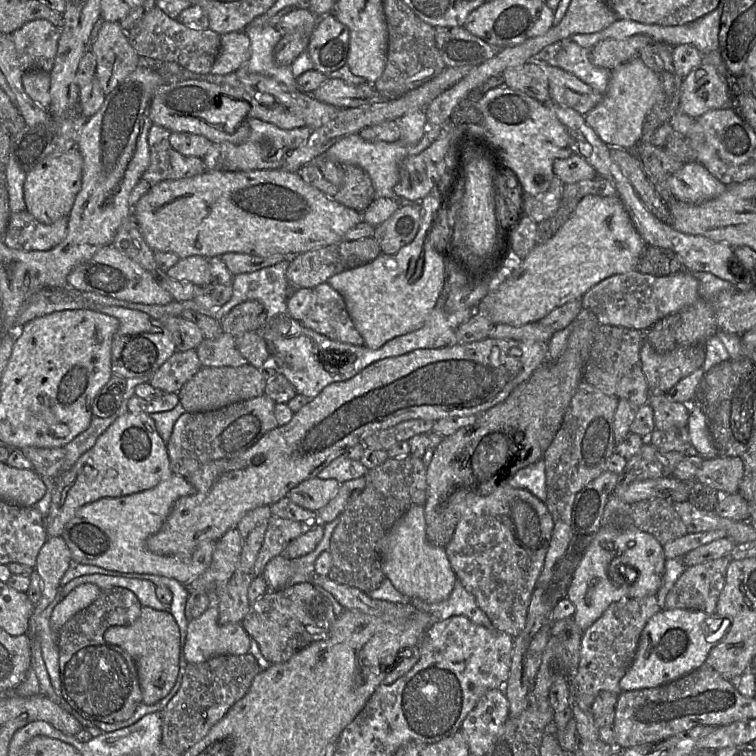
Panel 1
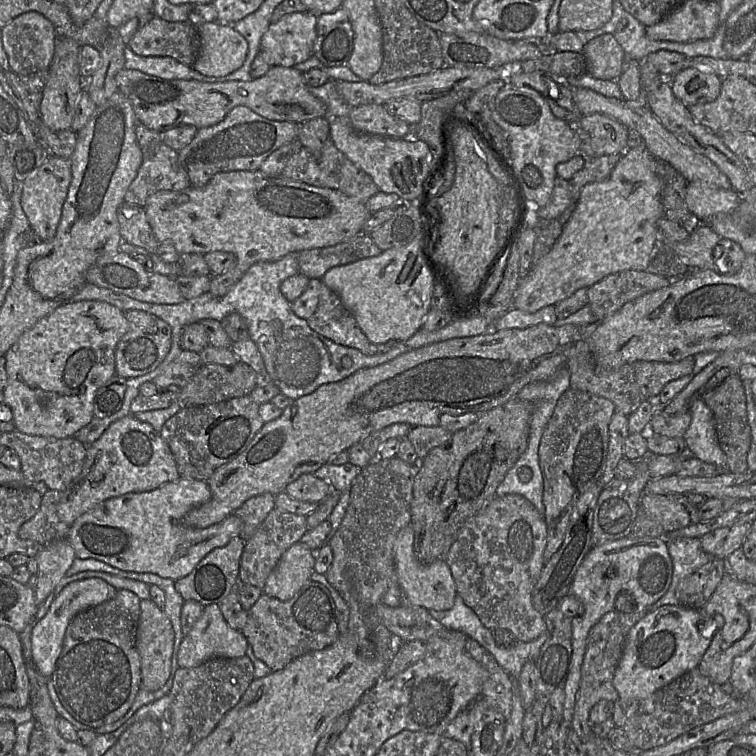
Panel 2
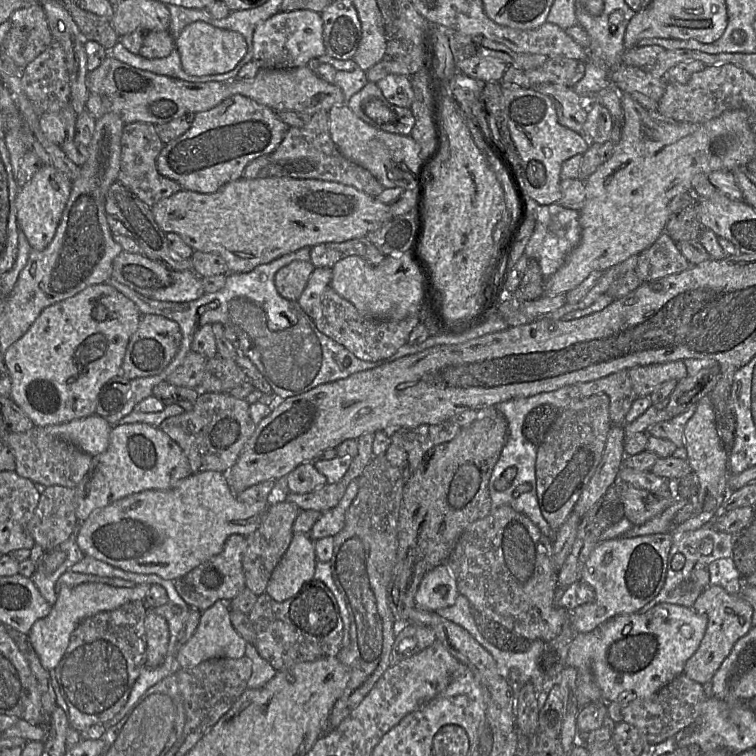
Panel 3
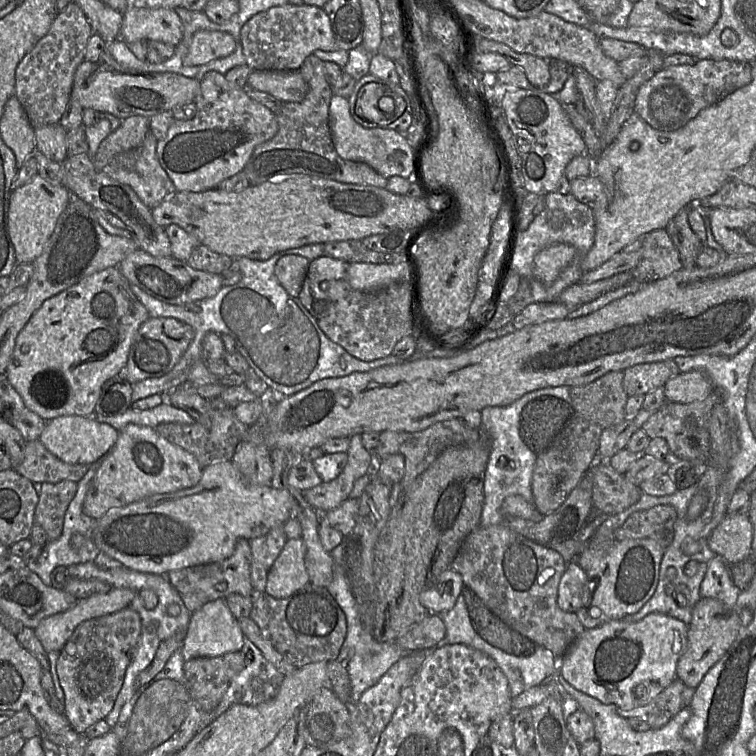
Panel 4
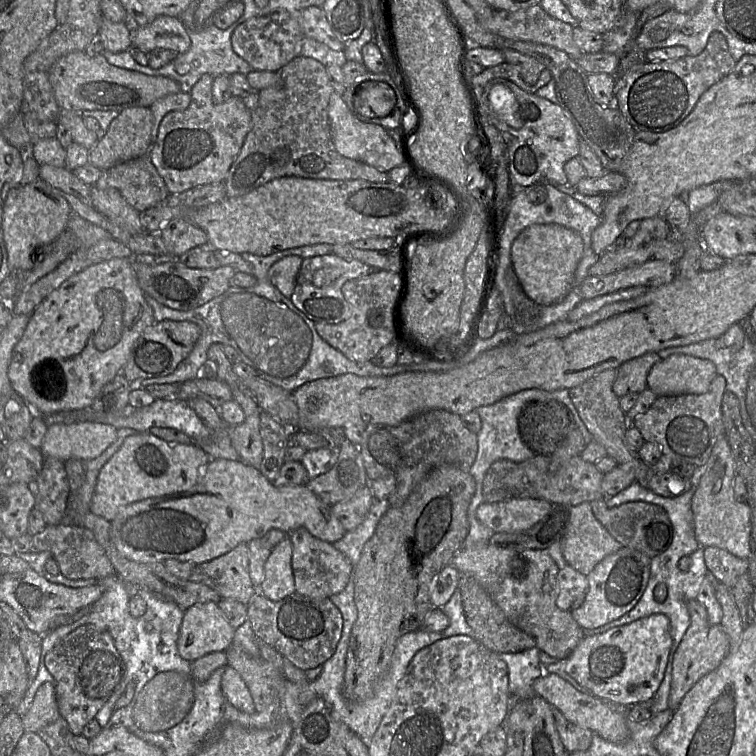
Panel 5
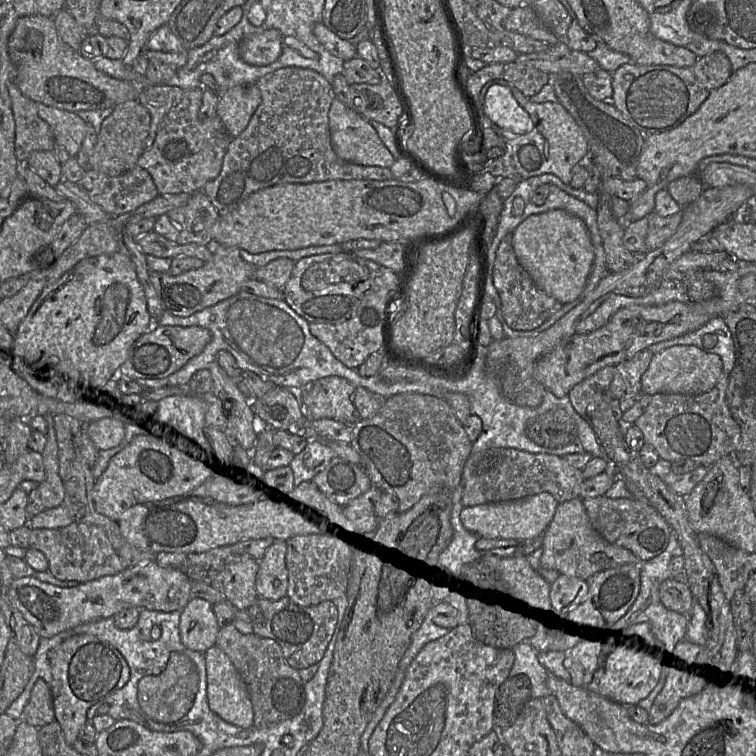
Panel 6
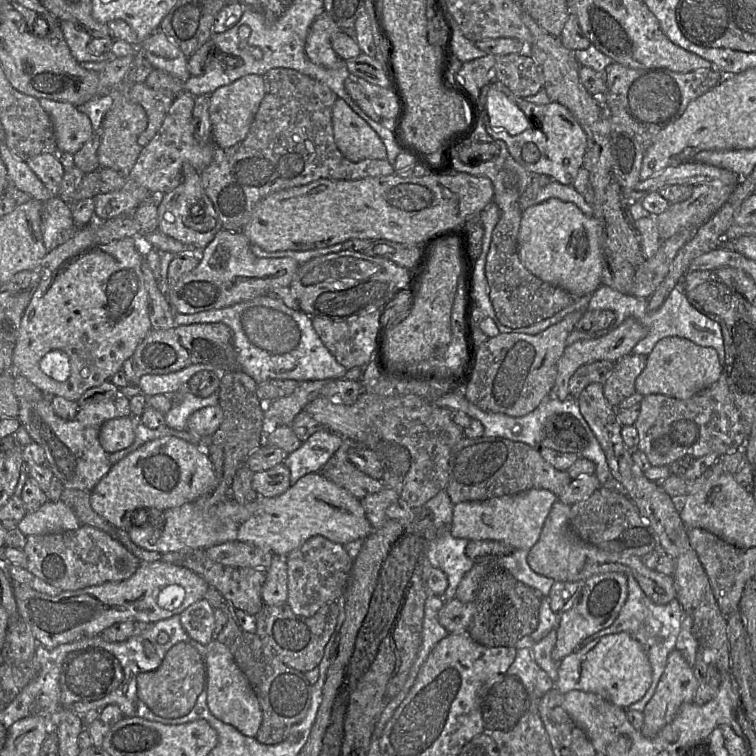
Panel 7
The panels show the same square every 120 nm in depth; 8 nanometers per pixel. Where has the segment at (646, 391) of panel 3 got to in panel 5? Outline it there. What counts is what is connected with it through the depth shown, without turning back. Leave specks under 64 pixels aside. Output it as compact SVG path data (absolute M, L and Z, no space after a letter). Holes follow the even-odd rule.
M648 352L642 356L626 361L617 370L613 383L613 392L619 398L629 393L641 393L647 388L647 376L653 365L662 358L657 352Z

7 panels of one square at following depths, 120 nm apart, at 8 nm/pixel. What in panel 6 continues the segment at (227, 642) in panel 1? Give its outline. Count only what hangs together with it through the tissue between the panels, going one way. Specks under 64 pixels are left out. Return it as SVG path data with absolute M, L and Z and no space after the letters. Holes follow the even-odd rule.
M201 598L190 599L181 610L179 628L183 645L202 653L216 645L220 631L213 605Z

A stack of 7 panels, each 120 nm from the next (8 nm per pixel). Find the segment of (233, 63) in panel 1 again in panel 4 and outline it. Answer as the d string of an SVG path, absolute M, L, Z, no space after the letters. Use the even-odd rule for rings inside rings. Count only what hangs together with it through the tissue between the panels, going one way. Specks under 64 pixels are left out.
M197 31L192 38L188 52L183 58L184 66L200 66L224 58L234 52L234 37L221 31Z

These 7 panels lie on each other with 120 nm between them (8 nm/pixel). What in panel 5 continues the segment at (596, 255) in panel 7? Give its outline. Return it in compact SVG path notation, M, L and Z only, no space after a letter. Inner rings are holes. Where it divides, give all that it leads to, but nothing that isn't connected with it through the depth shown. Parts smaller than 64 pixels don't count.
M533 224L525 228L514 240L511 263L526 294L540 305L561 301L574 287L575 271L583 256L581 235L558 224Z

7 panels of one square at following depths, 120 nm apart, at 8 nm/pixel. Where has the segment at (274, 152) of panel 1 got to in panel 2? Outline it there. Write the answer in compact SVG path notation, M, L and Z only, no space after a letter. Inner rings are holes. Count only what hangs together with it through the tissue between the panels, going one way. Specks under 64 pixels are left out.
M236 106L221 122L198 129L193 140L178 151L179 161L188 173L191 186L203 187L220 172L259 170L272 152L298 138L299 125L269 120L246 106Z

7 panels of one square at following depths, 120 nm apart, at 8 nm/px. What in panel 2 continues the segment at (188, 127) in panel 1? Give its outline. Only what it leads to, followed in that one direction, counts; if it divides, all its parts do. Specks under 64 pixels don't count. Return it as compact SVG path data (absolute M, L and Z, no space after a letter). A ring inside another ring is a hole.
M273 66L259 78L226 82L168 80L124 68L116 75L116 83L118 91L131 101L137 122L160 133L185 124L197 129L213 126L240 105L266 119L297 124L326 117L327 113L326 105L311 93L303 73L295 67Z

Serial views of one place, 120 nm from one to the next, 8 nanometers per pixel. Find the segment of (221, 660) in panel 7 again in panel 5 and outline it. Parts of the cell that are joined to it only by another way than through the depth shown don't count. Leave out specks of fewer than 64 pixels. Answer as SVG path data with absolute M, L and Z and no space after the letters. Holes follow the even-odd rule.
M231 666L222 669L221 690L227 700L238 710L252 714L256 712L253 698L241 675Z

